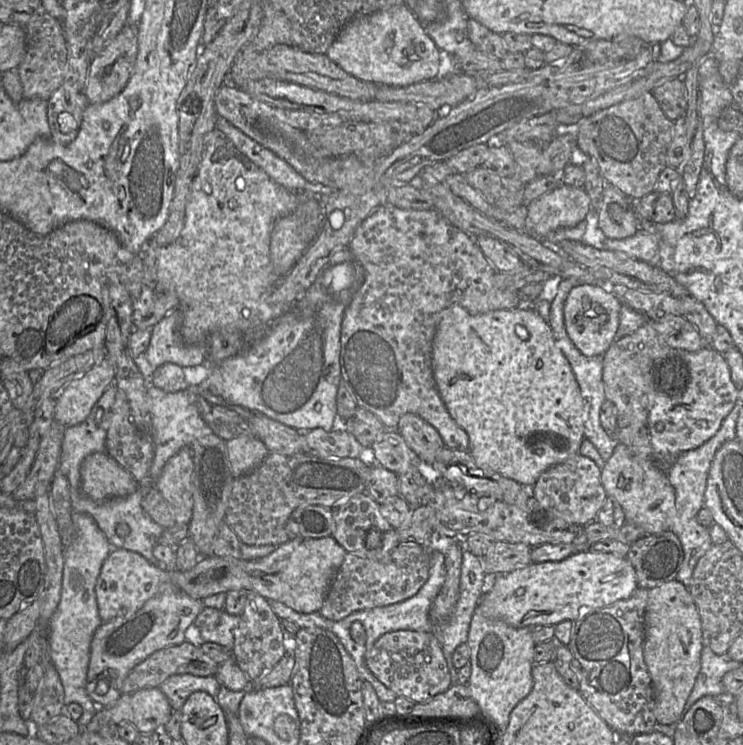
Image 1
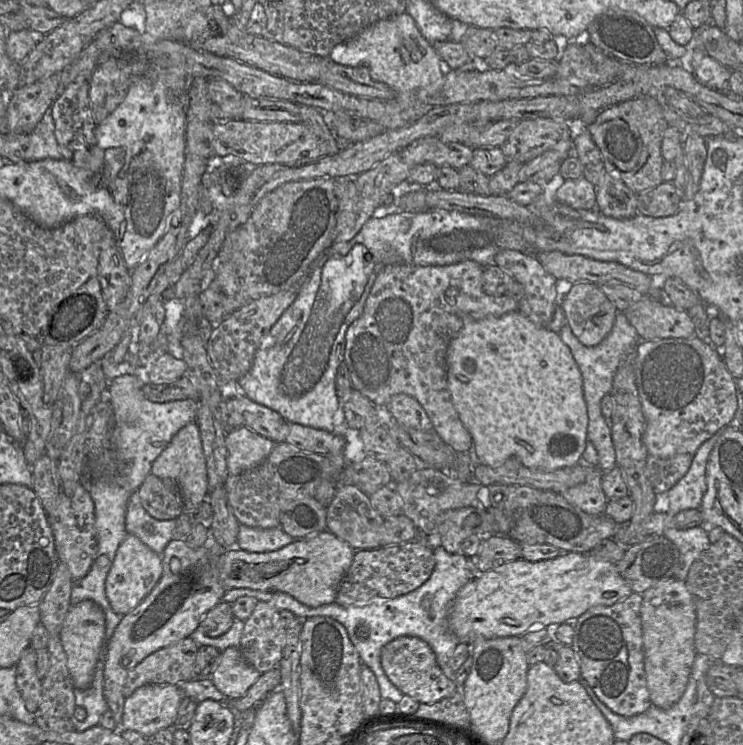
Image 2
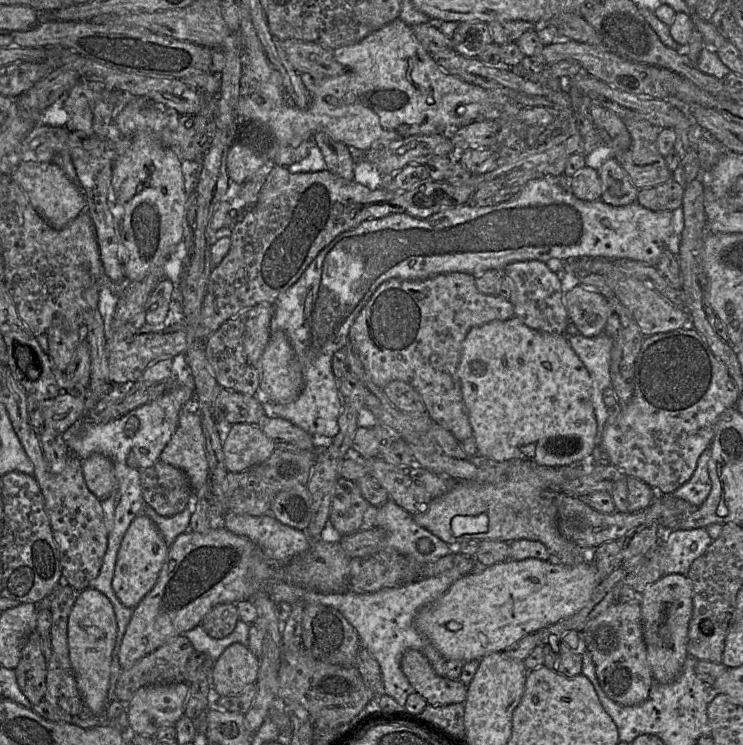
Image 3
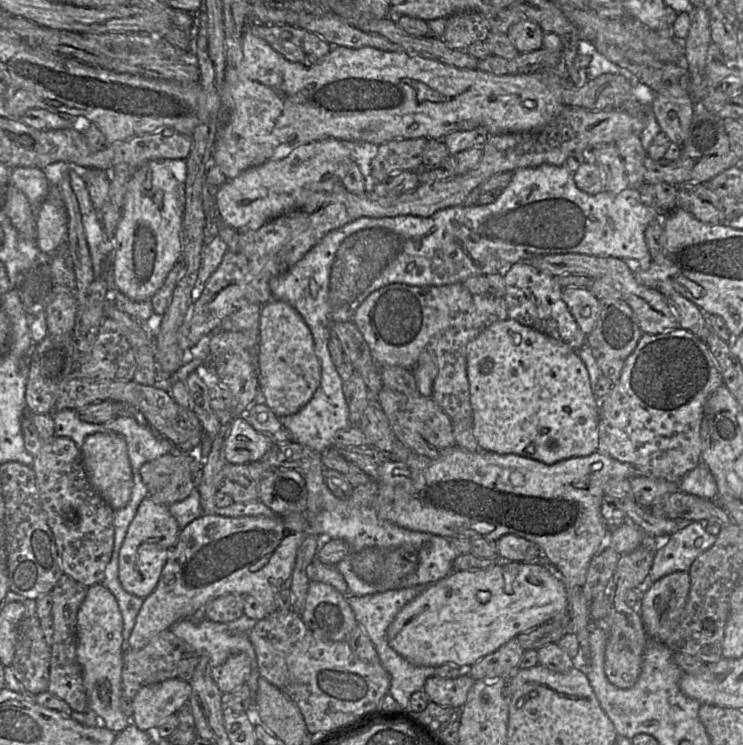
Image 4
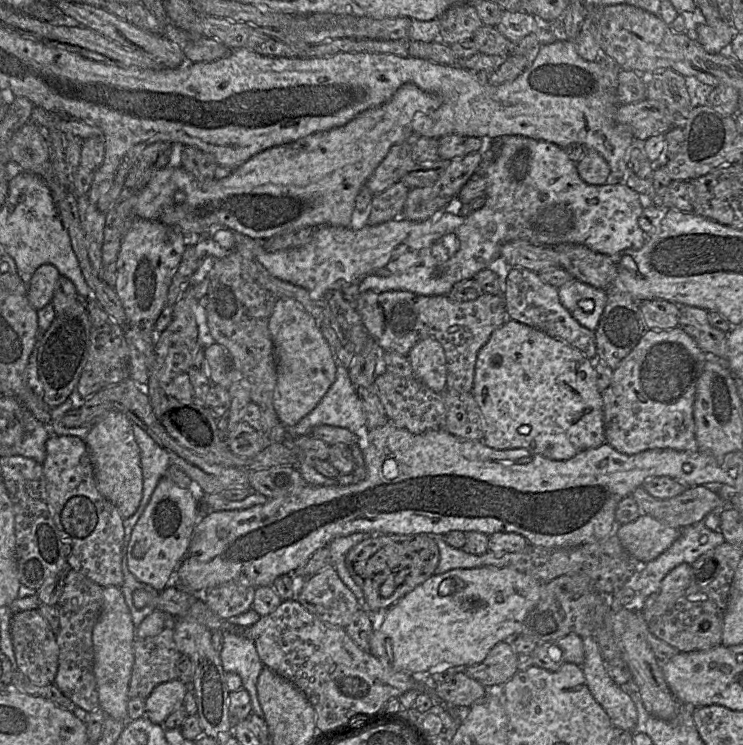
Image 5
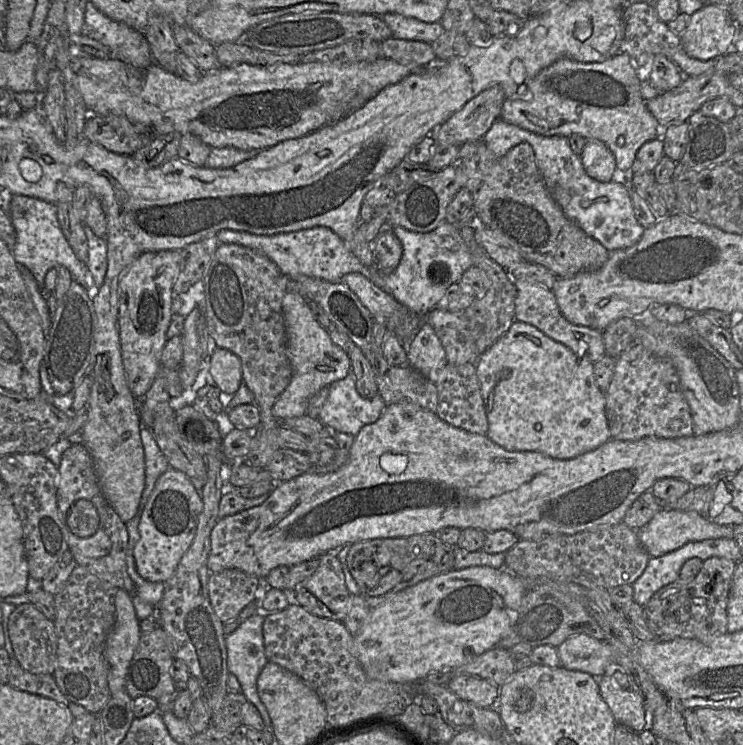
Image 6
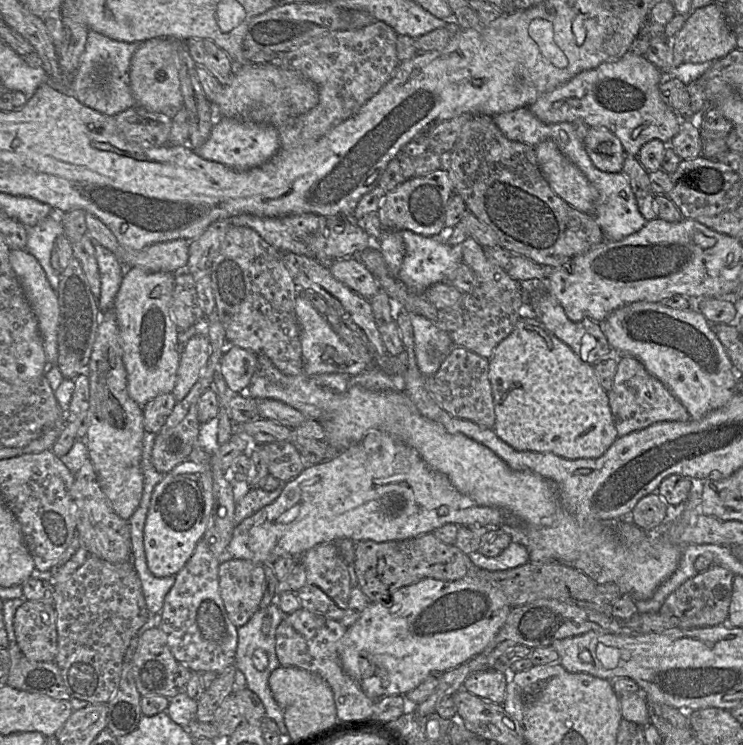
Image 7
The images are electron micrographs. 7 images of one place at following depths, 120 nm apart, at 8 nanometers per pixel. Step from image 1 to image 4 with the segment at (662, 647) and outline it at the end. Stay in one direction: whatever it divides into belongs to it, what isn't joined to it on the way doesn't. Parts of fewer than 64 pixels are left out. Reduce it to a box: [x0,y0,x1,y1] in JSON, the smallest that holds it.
[639,571,690,642]

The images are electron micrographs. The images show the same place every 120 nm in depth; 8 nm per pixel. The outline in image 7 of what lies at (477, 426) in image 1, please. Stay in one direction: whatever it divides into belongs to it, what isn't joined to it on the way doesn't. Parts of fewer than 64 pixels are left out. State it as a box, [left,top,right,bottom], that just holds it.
[489,314,618,459]

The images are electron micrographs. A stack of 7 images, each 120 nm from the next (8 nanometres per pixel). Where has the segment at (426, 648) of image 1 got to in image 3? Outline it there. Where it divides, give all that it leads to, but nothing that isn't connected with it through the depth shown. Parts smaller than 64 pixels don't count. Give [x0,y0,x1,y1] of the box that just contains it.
[401,650,467,705]

